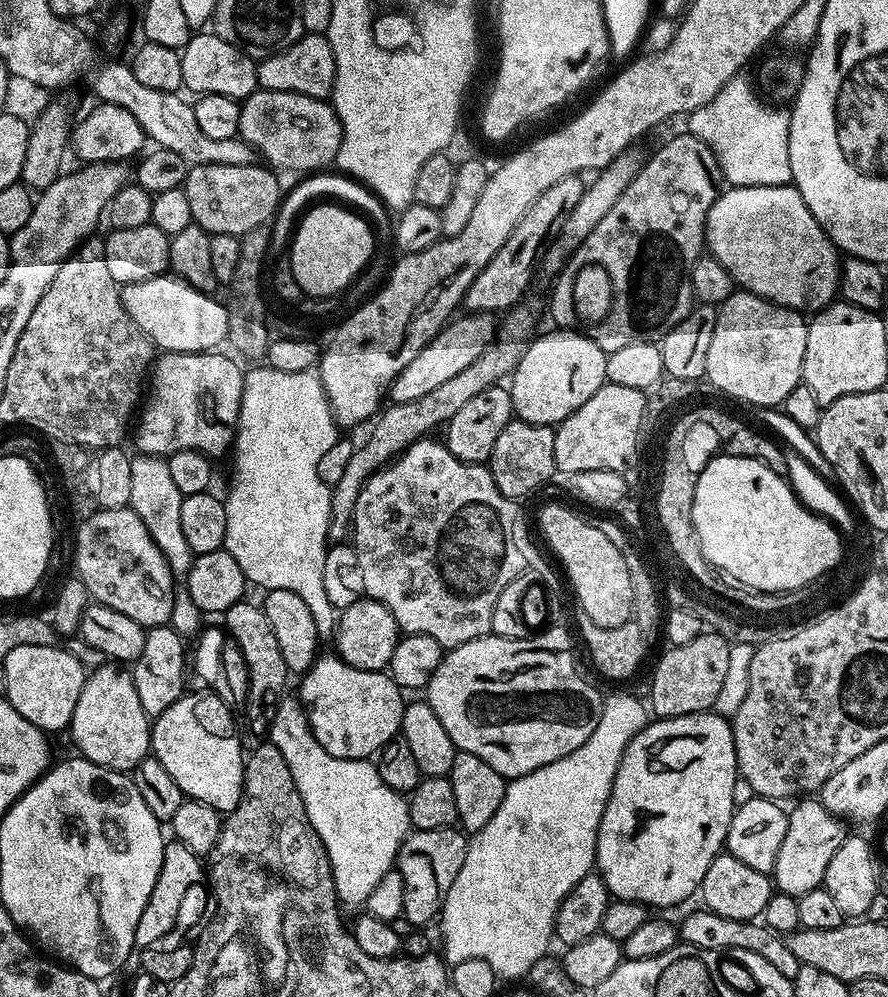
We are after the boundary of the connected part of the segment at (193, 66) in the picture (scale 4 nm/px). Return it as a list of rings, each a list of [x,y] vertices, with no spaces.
[[[212,30],[197,31],[188,40],[188,44],[180,52],[182,62],[182,85],[185,89],[196,92],[200,96],[222,94],[231,100],[241,102],[257,91],[257,61],[247,56],[238,46],[230,46],[222,37]]]

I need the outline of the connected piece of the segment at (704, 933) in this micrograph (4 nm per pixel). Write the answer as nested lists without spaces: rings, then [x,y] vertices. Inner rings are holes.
[[[703,906],[697,908],[697,912],[690,913],[684,921],[679,921],[678,924],[679,939],[687,947],[710,950],[717,954],[727,953],[734,948],[750,950],[750,954],[759,954],[760,957],[766,958],[766,962],[770,962],[770,966],[774,966],[774,970],[778,970],[778,974],[795,981],[801,964],[798,962],[798,958],[794,958],[794,954],[790,954],[788,941],[781,933],[775,932],[763,922],[722,918],[722,914],[714,914]]]

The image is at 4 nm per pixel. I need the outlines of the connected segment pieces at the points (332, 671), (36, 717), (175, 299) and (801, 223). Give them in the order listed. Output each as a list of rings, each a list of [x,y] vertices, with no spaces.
[[[335,654],[317,655],[312,669],[303,673],[298,699],[304,705],[304,713],[308,716],[308,725],[322,750],[326,754],[334,754],[334,758],[347,760],[366,760],[375,757],[381,748],[391,740],[397,739],[406,703],[405,693],[392,681],[387,671],[367,672],[350,666]]]
[[[56,644],[14,646],[14,650],[10,650],[10,654],[6,654],[2,665],[6,670],[4,695],[14,706],[14,710],[18,710],[18,714],[22,714],[22,718],[26,718],[26,722],[34,722],[34,726],[38,726],[45,734],[60,732],[63,728],[65,731],[71,725],[74,706],[78,706],[78,694],[82,694],[86,669],[78,662],[78,658],[74,658],[74,654],[68,652],[67,647]]]
[[[165,274],[142,282],[125,284],[120,294],[126,314],[130,314],[138,330],[142,330],[142,334],[146,334],[153,345],[165,353],[211,352],[219,349],[227,341],[227,310],[225,305],[220,300],[216,301],[214,297],[215,295],[207,292],[199,292],[197,288],[190,286],[175,274]]]
[[[792,184],[782,186],[729,187],[716,197],[707,222],[704,223],[704,238],[707,251],[726,270],[743,291],[761,296],[771,304],[781,304],[801,314],[815,314],[827,308],[837,299],[840,291],[841,253]]]

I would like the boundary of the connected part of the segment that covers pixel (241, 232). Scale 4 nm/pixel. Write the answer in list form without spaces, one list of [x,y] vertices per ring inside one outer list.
[[[256,162],[246,166],[191,165],[182,187],[190,202],[193,224],[214,236],[230,234],[238,237],[244,237],[256,227],[267,225],[281,205],[279,178],[271,167]]]

